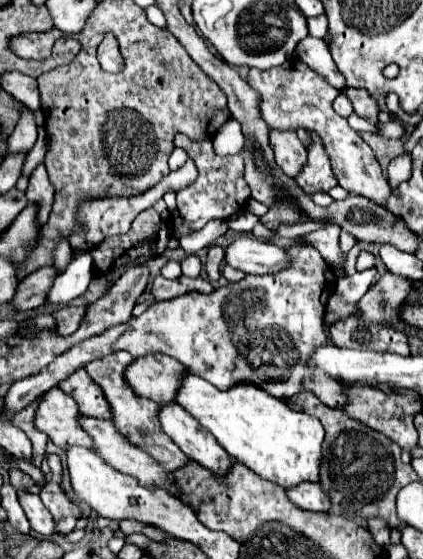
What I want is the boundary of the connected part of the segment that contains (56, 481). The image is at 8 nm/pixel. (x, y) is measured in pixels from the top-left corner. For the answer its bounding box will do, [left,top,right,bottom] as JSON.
[41,455,81,533]

